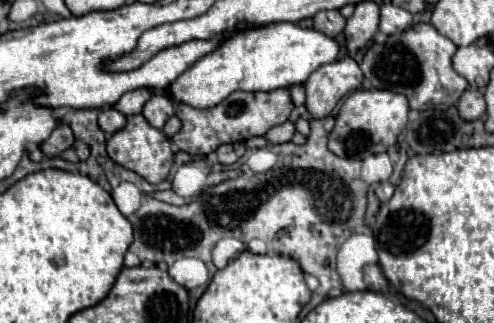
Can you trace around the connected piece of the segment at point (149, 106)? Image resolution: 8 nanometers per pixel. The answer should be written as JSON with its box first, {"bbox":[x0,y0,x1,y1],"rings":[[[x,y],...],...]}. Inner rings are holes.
{"bbox":[143,92,175,128],"rings":[[[155,92],[143,108],[143,116],[155,128],[163,128],[163,124],[173,116],[173,112],[175,112],[173,100],[167,98],[167,94],[161,94],[161,92]]]}

